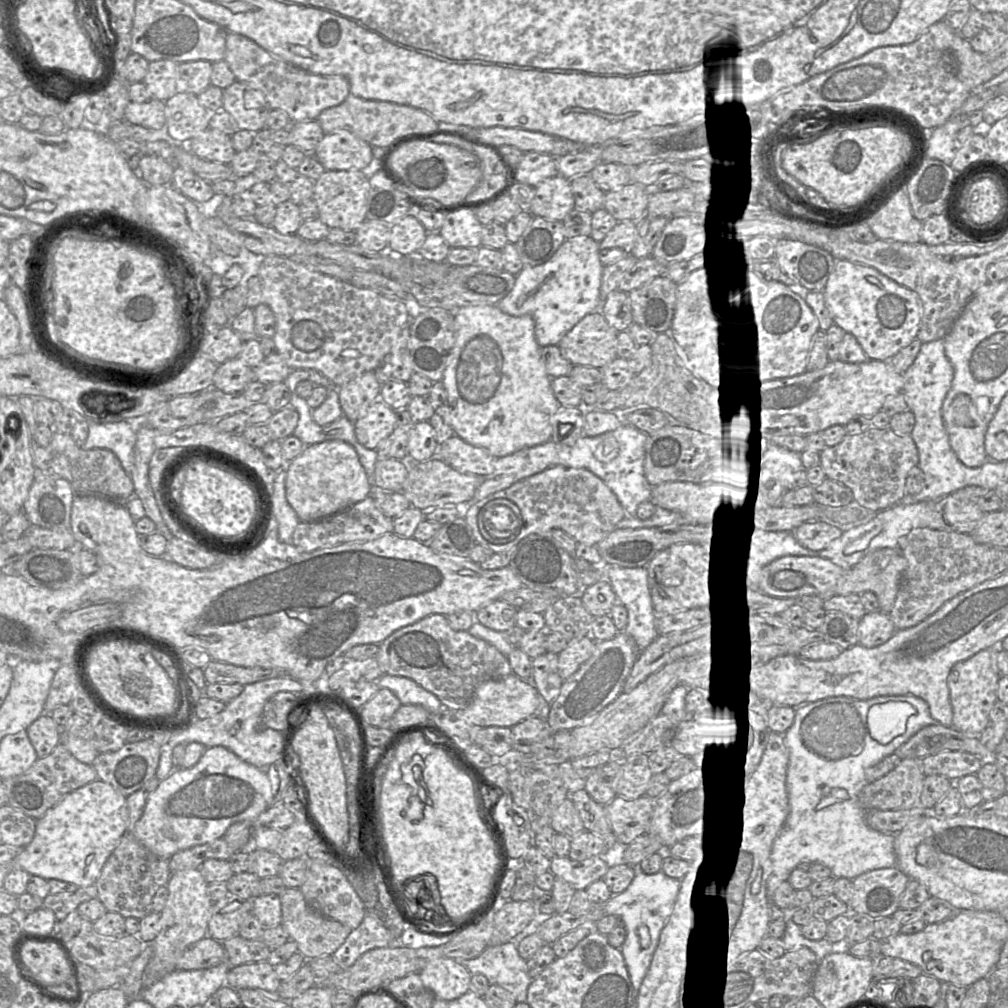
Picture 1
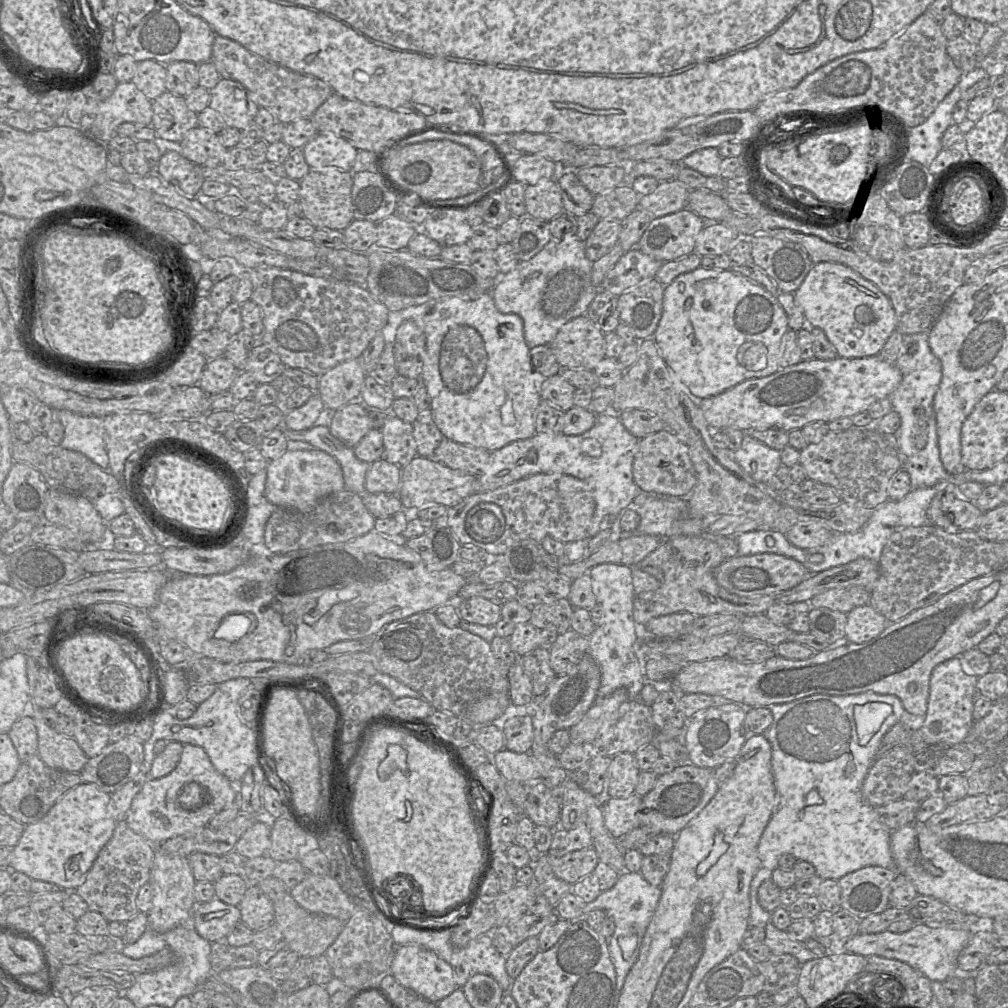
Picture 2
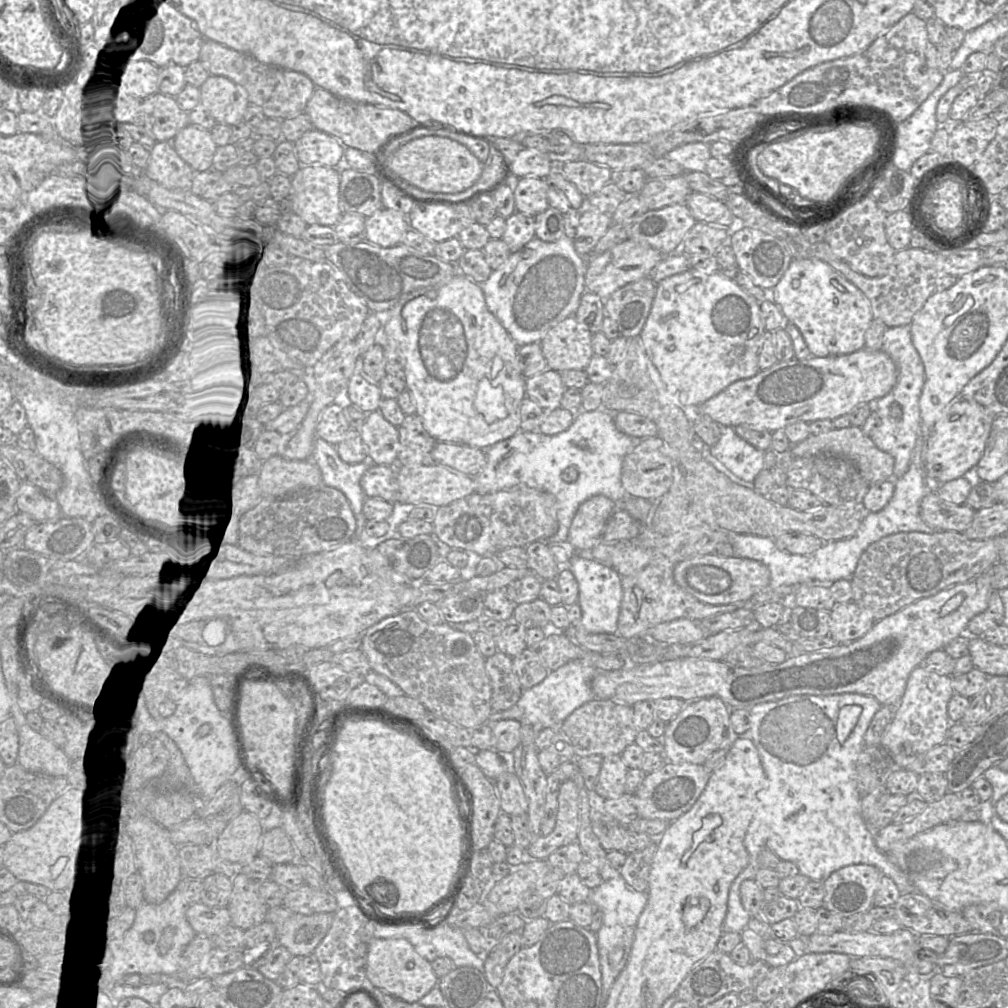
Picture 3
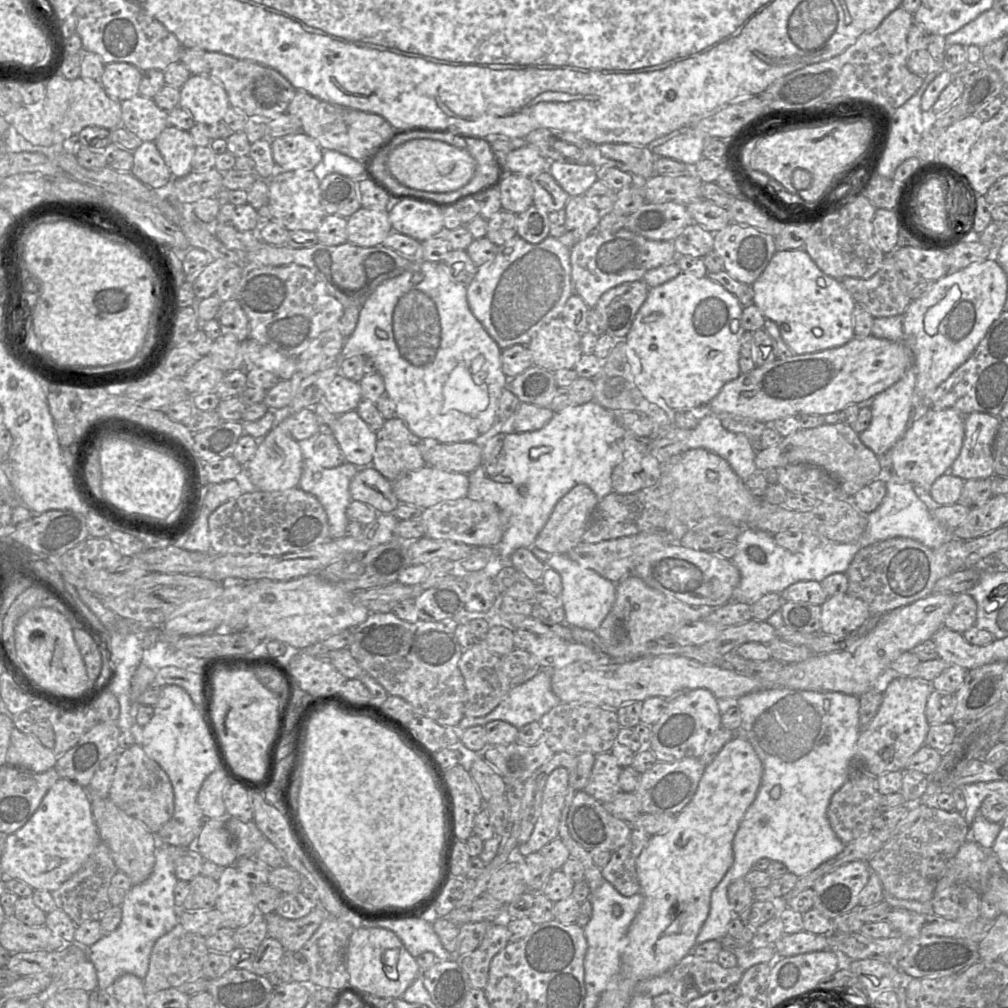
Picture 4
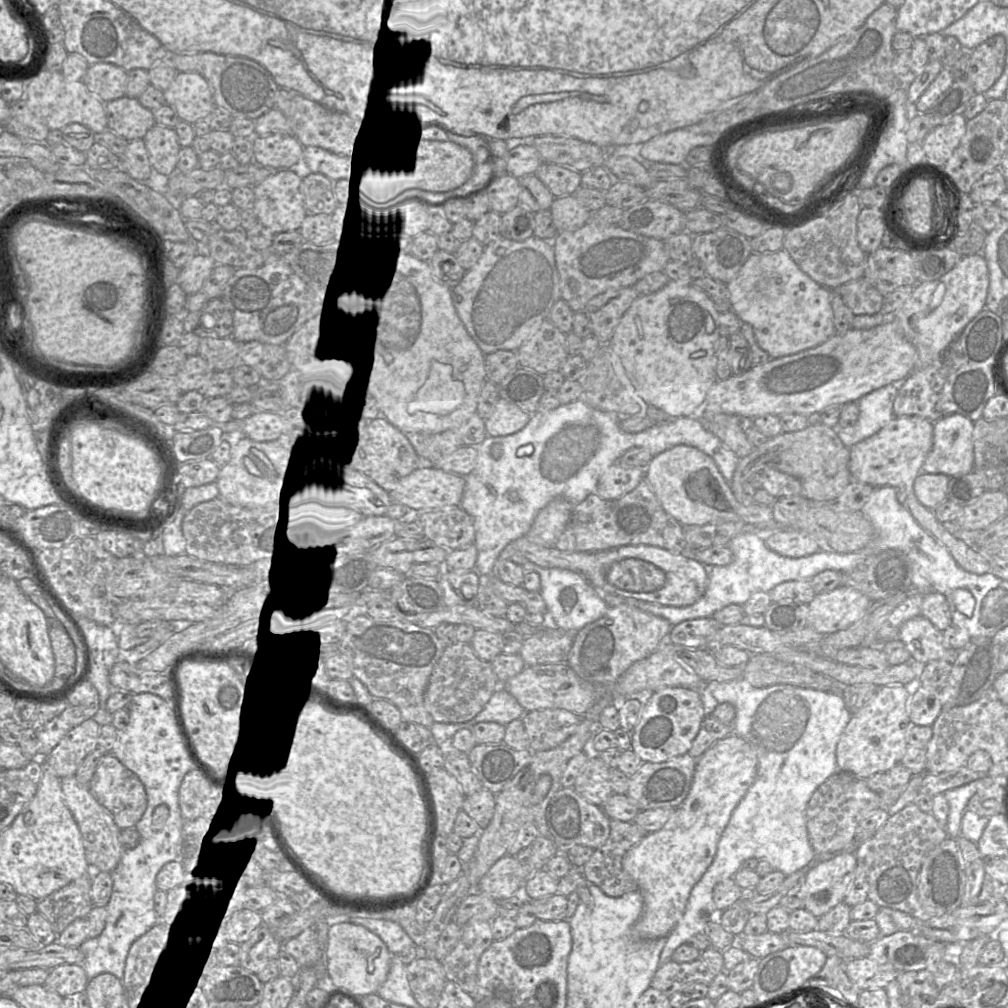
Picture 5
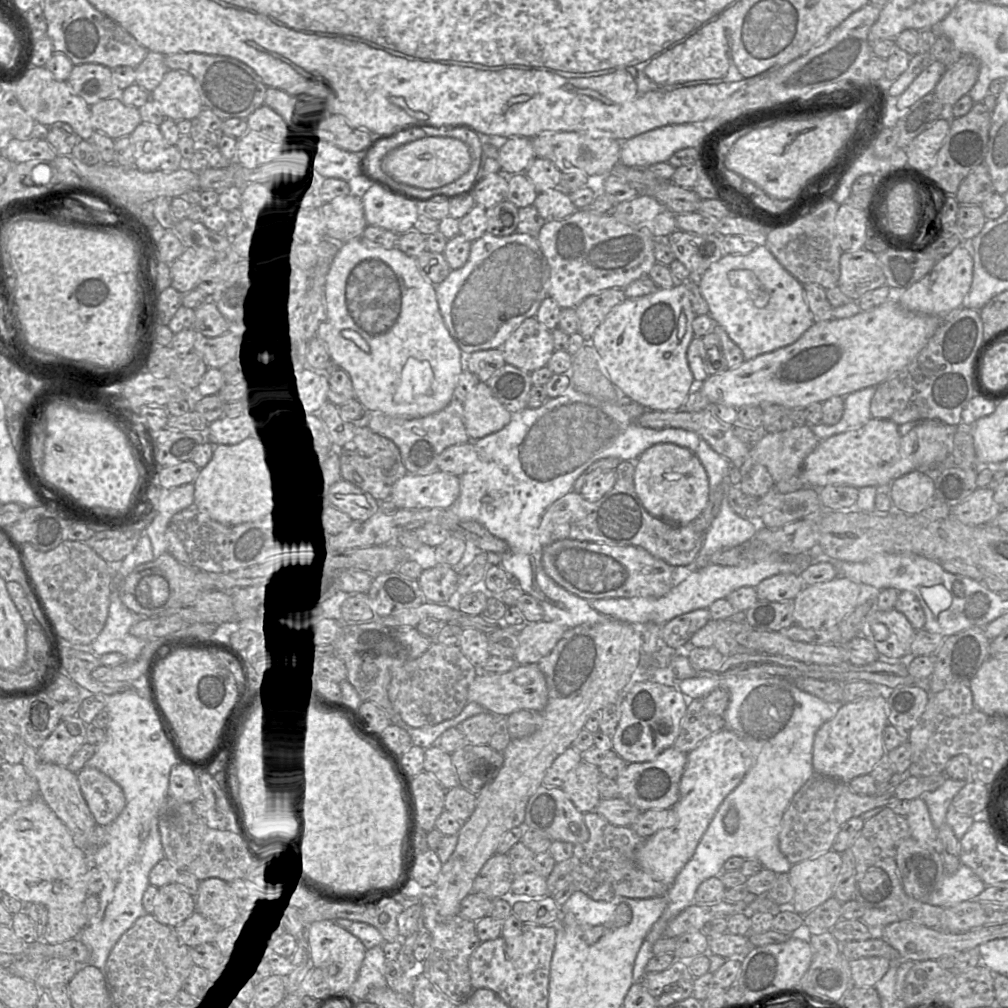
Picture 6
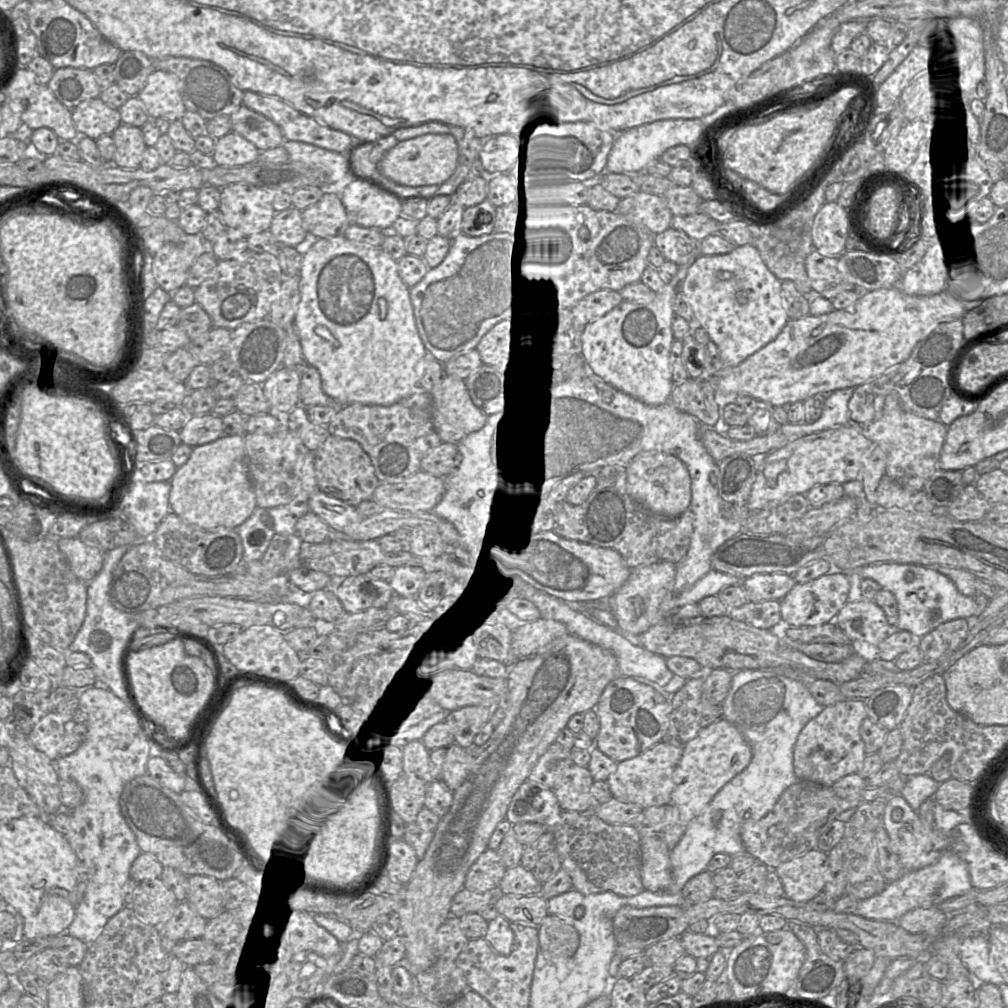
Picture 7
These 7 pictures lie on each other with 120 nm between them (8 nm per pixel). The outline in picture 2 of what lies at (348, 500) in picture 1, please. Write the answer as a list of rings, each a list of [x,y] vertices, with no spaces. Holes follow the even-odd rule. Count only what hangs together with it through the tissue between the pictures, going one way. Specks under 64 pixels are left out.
[[[294,450],[286,453],[266,467],[264,496],[277,509],[292,512],[310,512],[325,497],[345,490],[342,469],[339,463],[323,451]]]

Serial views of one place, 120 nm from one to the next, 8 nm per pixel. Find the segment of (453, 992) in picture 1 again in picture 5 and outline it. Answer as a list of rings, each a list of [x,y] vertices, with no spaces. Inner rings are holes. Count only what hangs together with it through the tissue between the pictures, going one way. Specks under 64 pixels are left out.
[[[349,922],[334,924],[328,931],[325,950],[327,984],[359,996],[376,994],[386,980],[393,954],[384,942],[367,928]]]

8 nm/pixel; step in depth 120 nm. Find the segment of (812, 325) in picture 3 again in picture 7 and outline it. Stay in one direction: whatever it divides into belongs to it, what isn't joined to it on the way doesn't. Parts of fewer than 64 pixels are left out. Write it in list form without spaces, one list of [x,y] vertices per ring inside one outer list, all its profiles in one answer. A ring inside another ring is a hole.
[[[752,245],[738,246],[722,255],[700,255],[687,267],[687,274],[681,283],[681,295],[691,307],[694,319],[717,346],[724,367],[742,363],[773,341],[789,321],[781,297],[781,281],[768,270],[758,250]]]

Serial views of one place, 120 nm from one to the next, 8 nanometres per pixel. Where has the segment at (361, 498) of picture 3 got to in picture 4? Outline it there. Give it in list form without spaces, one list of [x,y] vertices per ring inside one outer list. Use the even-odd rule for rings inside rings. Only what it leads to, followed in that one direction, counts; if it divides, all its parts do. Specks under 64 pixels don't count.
[[[310,458],[304,460],[298,487],[314,495],[324,507],[331,538],[345,536],[346,526],[350,522],[346,509],[352,501],[349,485],[359,469],[348,462],[333,468],[323,468]]]

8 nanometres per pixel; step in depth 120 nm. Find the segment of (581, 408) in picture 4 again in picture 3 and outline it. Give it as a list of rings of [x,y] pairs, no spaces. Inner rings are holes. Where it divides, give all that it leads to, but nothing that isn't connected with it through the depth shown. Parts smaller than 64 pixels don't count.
[[[604,409],[582,410],[575,414],[572,425],[561,433],[545,435],[539,432],[519,431],[512,437],[497,442],[484,450],[487,461],[484,468],[473,478],[475,493],[490,494],[513,488],[535,488],[553,494],[557,500],[558,529],[547,543],[550,545],[566,542],[573,517],[583,502],[596,495],[603,495],[613,502],[627,496],[621,482],[621,471],[623,460],[635,440],[616,427],[614,414]],[[569,467],[576,467],[578,471],[578,478],[574,482],[566,482],[562,478],[562,474]]]

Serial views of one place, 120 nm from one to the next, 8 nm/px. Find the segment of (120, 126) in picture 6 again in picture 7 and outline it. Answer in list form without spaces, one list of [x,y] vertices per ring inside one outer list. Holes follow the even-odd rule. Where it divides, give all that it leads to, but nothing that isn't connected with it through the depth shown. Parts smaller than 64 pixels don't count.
[[[100,98],[83,101],[73,108],[72,120],[79,136],[94,140],[111,135],[122,124],[119,110],[110,107]]]

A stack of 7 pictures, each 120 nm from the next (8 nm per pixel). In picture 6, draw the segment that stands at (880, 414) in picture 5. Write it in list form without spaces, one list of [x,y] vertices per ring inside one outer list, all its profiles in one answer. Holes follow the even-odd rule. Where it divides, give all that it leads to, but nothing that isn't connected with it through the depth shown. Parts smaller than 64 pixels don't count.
[[[868,387],[845,396],[844,413],[841,420],[834,425],[819,424],[811,426],[813,433],[824,440],[836,434],[855,430],[872,419],[870,404],[876,387]]]

